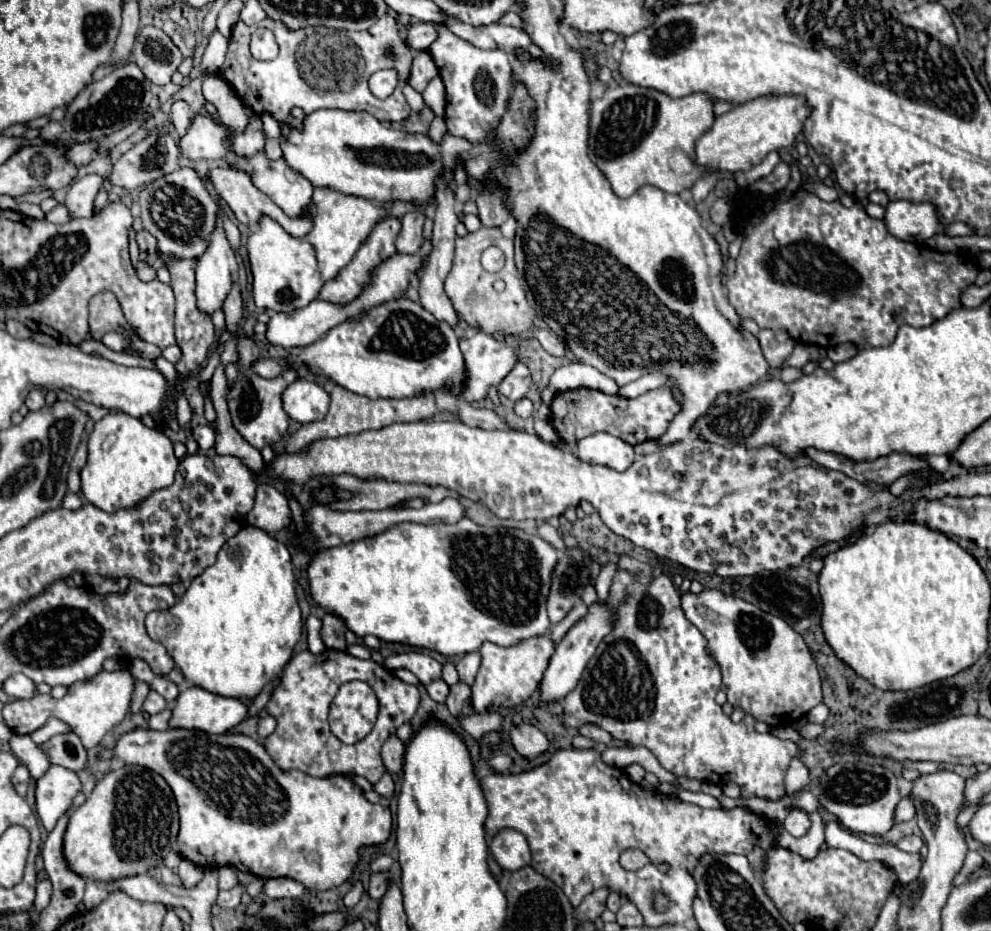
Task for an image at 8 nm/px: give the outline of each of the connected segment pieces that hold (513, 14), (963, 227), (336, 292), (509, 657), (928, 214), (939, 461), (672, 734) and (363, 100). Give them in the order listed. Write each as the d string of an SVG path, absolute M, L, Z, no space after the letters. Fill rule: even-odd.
M510 8L500 20L498 20L500 24L504 24L504 26L516 26L516 28L524 28L524 22L520 20L520 14L518 14L518 10L516 8Z
M962 222L949 224L944 232L949 236L968 236L974 234L974 230Z
M388 218L388 220L382 220L374 230L372 234L368 236L368 240L360 246L360 250L356 252L354 260L340 272L340 276L336 276L336 280L330 280L324 284L322 292L320 292L320 298L326 300L326 302L332 302L332 304L348 304L352 300L356 300L362 292L362 288L370 282L372 278L372 272L378 264L382 264L386 258L390 258L394 252L396 252L396 246L394 246L394 240L400 232L400 220L396 218Z
M534 636L518 646L504 648L492 642L484 642L480 648L482 654L482 666L480 672L472 684L472 708L476 712L484 710L508 710L514 708L530 698L530 694L538 688L540 678L544 676L544 670L548 666L548 660L554 652L554 642L550 636Z
M906 200L890 202L886 206L884 222L892 236L914 244L922 244L944 230L932 204L914 204Z
M920 456L930 468L934 468L934 470L938 470L938 472L946 472L948 468L950 468L950 464L952 464L952 460L950 460L950 456Z
M618 570L608 600L612 600L612 608L616 612L616 628L600 642L596 656L590 658L578 686L564 698L562 724L566 728L596 724L616 740L622 740L630 746L646 746L658 758L662 768L672 774L714 782L718 786L736 782L742 790L742 798L764 796L776 800L784 796L784 774L792 756L800 754L798 746L790 740L780 740L770 732L756 732L754 718L750 718L748 726L744 722L734 724L730 716L726 716L714 702L714 696L720 688L720 668L708 656L700 630L684 620L680 592L674 588L672 580L662 574L654 578L650 586L642 586L636 582L634 574ZM624 596L630 598L622 604Z
M386 14L382 16L370 30L364 32L340 32L334 28L322 28L324 32L320 32L320 28L306 28L300 32L288 32L284 28L284 24L276 24L276 20L264 20L264 28L270 28L276 36L276 42L280 46L280 54L276 60L272 62L258 62L252 58L250 54L250 34L254 30L254 26L246 26L244 22L236 22L236 26L232 28L232 38L230 38L230 46L228 46L228 54L226 54L226 62L222 66L222 78L228 80L232 84L232 88L236 90L236 94L256 112L270 112L272 116L276 116L278 122L290 124L292 116L292 108L302 108L304 114L312 114L320 108L342 108L342 110L366 110L368 114L372 114L374 118L378 118L380 122L402 122L410 116L410 108L408 102L402 94L404 84L408 82L410 76L410 68L412 68L412 50L402 42L402 38L398 36L398 28L396 28L396 20ZM382 68L394 68L398 70L400 82L396 86L396 90L380 100L376 98L370 88L368 88L368 78L370 74L374 74L376 70Z

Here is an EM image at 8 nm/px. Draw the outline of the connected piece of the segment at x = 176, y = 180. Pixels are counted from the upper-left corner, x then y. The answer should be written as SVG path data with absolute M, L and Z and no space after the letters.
M180 168L160 180L148 184L140 192L142 206L142 228L150 232L158 244L156 250L160 256L176 258L176 260L194 260L204 254L210 244L210 234L218 224L218 206L204 182L192 168Z

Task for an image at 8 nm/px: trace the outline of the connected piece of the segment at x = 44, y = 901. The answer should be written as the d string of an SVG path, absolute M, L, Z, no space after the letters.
M48 878L38 880L36 884L36 900L34 900L34 912L42 912L50 904L52 896L52 882Z

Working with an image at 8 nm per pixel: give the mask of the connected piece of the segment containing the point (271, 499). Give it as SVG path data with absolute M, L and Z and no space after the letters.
M260 484L256 490L254 508L248 512L246 522L270 534L288 528L292 524L288 498L282 492L278 492L272 484Z

